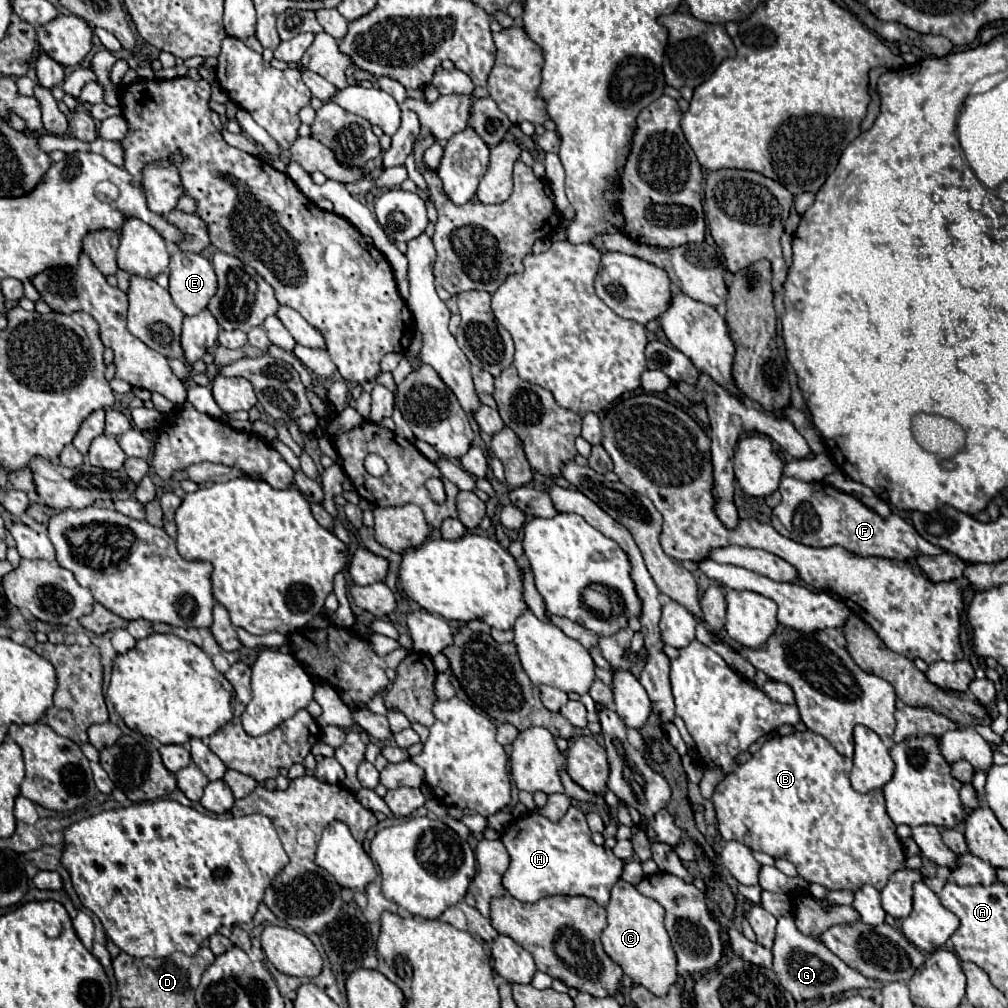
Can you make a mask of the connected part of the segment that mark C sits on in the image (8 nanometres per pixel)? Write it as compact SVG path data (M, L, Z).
M618 879L610 893L608 925L600 935L604 951L622 967L622 971L634 979L636 985L646 987L650 993L664 997L670 985L676 983L676 953L670 937L664 929L664 909L654 901L636 891L634 885Z

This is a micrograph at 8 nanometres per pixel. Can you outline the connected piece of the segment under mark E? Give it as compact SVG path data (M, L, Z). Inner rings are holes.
M174 251L170 259L170 295L184 315L198 315L216 295L212 263L200 253Z

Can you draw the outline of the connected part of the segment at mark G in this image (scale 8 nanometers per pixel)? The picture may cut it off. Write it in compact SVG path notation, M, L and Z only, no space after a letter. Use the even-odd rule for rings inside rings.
M780 917L778 919L778 927L776 927L776 939L774 939L774 971L776 977L780 979L782 987L788 989L796 1001L804 1001L804 999L820 999L820 997L830 997L830 995L840 995L848 989L880 989L882 983L864 977L862 973L858 973L856 969L848 967L840 957L836 957L828 947L824 947L822 943L808 939L806 935L802 935L792 917Z

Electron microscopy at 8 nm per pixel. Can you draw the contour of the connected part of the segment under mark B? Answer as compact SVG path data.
M812 731L770 739L752 755L752 759L716 785L712 805L716 809L718 831L726 841L734 839L754 851L794 863L800 877L808 883L826 885L830 891L856 891L870 883L882 891L890 875L904 869L904 849L896 837L896 825L886 813L882 791L854 791L850 785L850 771L852 759L840 755L830 741Z

